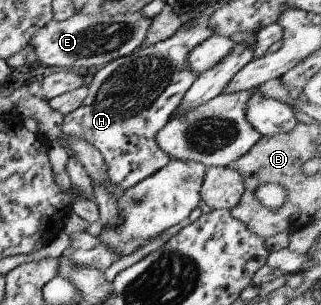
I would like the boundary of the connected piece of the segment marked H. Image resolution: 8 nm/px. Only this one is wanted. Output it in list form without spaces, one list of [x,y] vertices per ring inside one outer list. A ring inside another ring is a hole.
[[[208,20],[192,21],[190,25],[180,25],[180,29],[172,37],[168,37],[156,45],[150,45],[150,47],[141,45],[132,54],[104,64],[91,79],[87,80],[87,95],[80,106],[64,116],[61,134],[84,139],[84,143],[90,143],[94,149],[98,150],[101,153],[110,183],[122,187],[122,190],[134,187],[142,179],[159,171],[172,159],[168,158],[168,155],[156,145],[156,131],[160,131],[160,127],[164,127],[164,123],[167,123],[172,111],[178,107],[182,95],[192,85],[192,81],[197,79],[186,63],[188,53],[198,43],[211,36],[212,31],[208,29]]]

